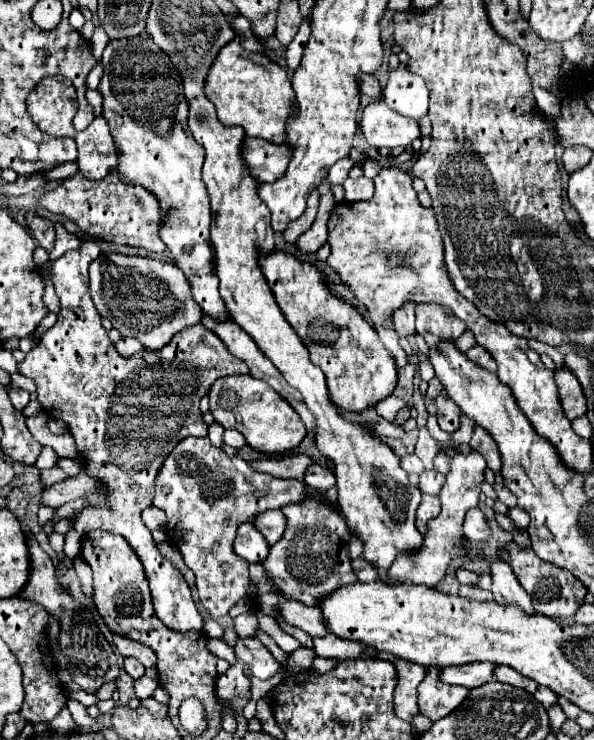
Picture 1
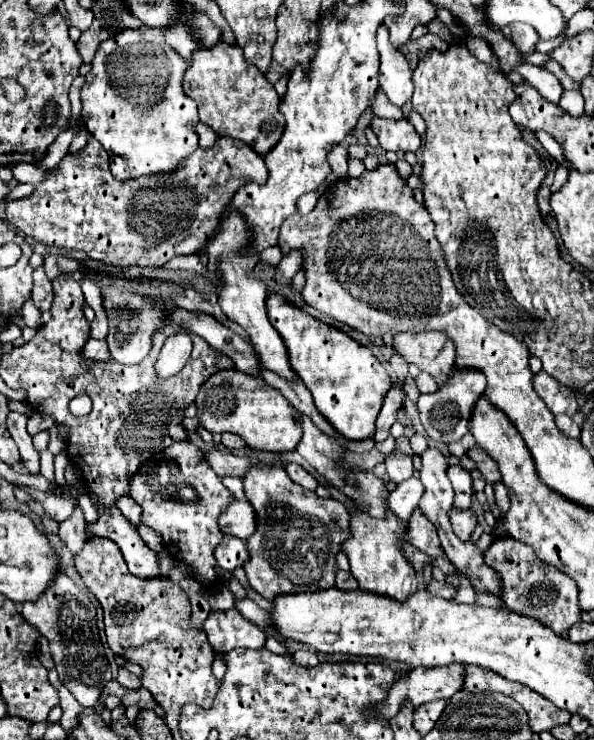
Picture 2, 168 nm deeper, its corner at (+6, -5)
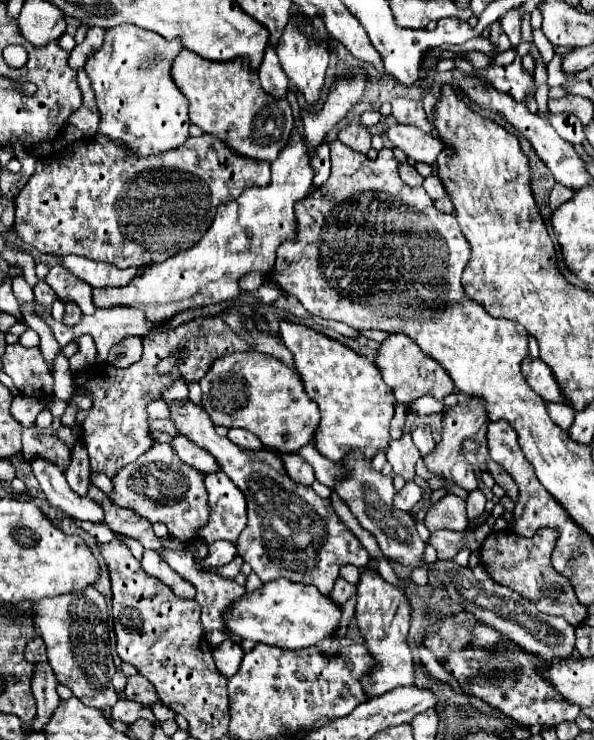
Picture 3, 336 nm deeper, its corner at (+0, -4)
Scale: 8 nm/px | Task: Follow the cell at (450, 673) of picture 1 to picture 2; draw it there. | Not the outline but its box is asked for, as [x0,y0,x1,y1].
[376,667,464,719]

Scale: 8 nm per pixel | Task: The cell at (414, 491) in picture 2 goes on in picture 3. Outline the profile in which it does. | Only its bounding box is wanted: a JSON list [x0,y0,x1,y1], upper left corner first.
[394,482,422,512]

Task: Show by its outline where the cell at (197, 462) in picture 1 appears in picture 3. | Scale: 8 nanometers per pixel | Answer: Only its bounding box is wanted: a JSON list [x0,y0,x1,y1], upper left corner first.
[108,444,210,544]

